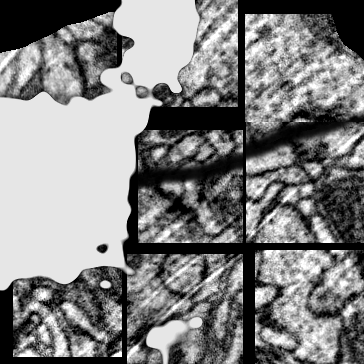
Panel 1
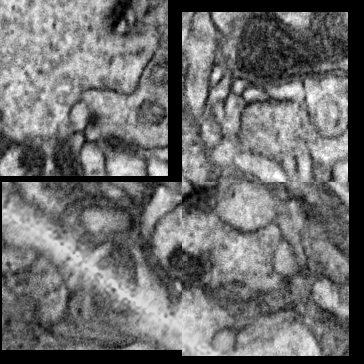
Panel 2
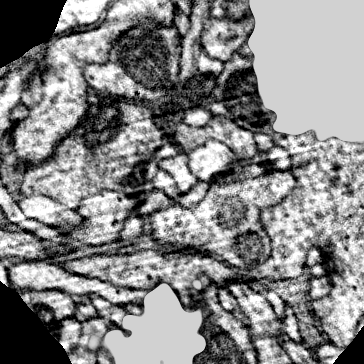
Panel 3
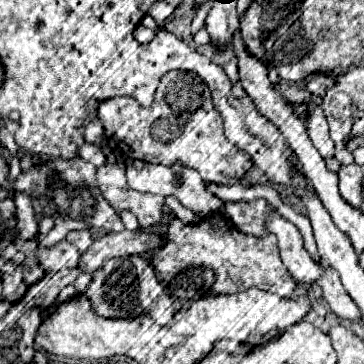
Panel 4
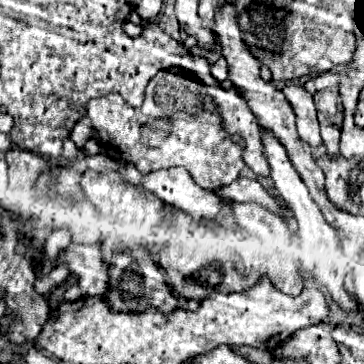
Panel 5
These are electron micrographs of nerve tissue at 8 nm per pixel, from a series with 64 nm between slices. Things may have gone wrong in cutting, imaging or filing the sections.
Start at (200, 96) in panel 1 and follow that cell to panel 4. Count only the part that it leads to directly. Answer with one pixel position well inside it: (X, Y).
(95, 134)

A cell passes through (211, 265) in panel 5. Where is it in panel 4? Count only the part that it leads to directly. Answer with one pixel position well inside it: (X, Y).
(212, 258)

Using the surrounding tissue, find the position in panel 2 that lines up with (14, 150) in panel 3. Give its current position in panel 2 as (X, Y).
(254, 313)

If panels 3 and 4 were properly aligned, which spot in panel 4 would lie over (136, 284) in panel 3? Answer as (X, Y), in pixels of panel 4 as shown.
(287, 144)

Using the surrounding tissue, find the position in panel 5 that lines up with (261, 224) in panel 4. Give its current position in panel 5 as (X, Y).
(251, 226)

